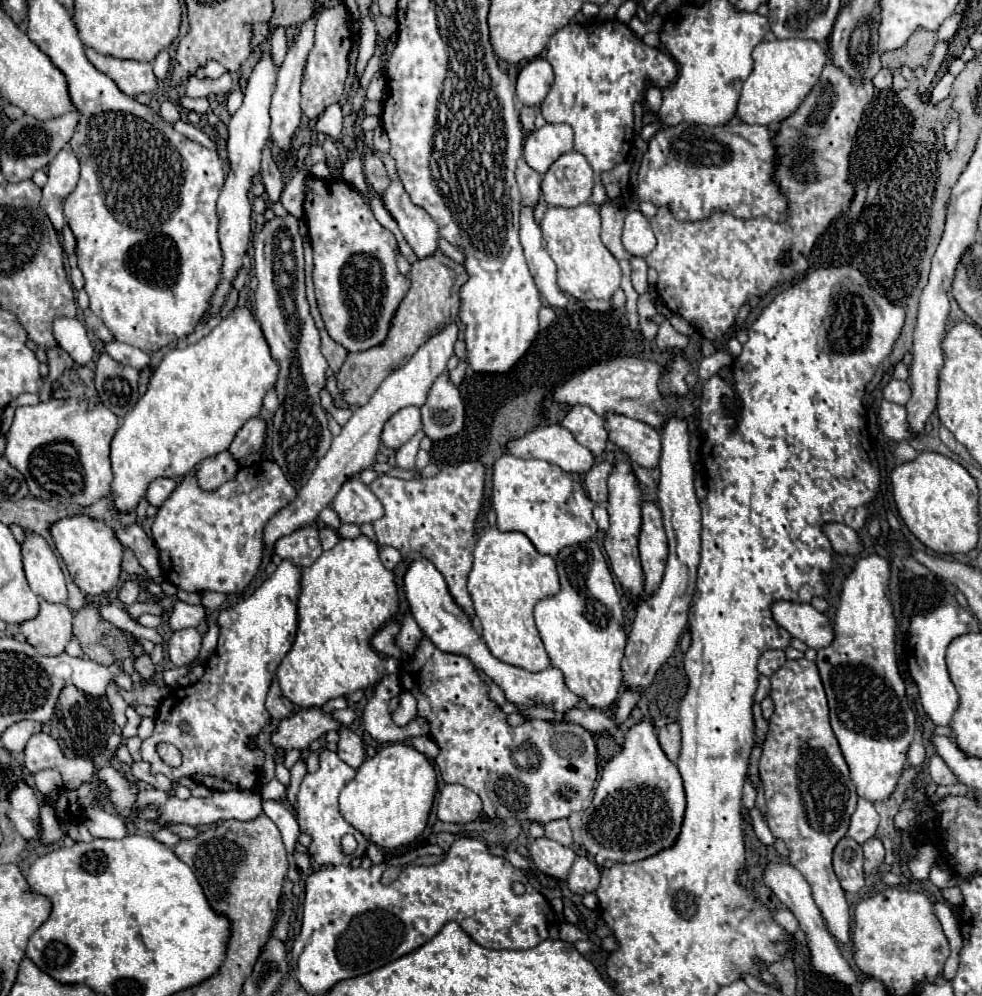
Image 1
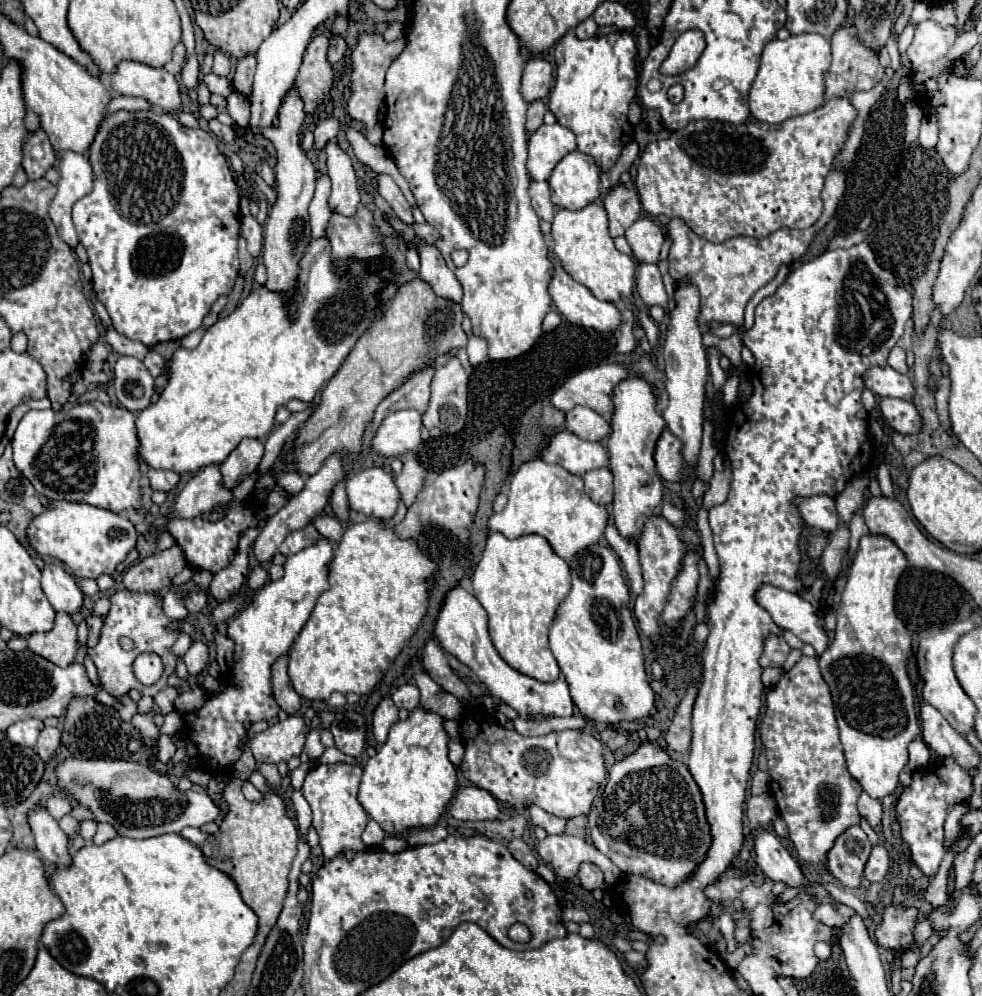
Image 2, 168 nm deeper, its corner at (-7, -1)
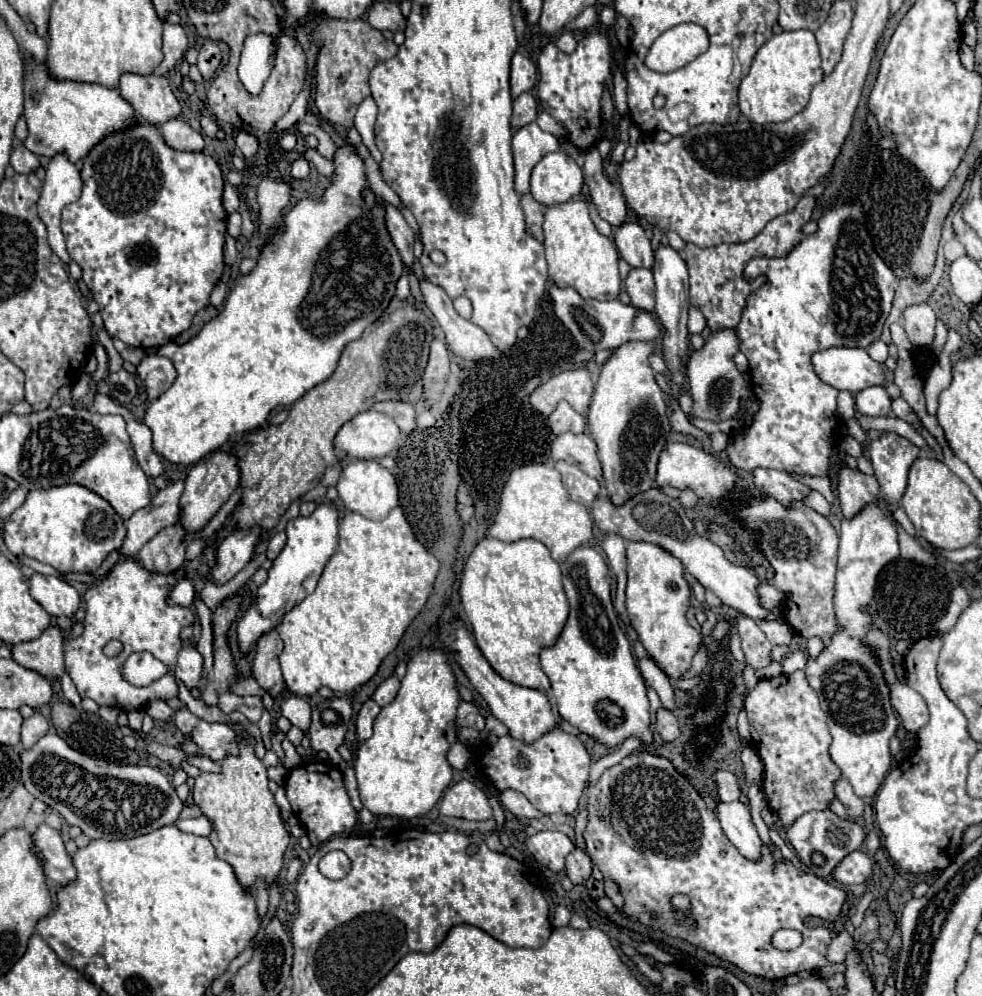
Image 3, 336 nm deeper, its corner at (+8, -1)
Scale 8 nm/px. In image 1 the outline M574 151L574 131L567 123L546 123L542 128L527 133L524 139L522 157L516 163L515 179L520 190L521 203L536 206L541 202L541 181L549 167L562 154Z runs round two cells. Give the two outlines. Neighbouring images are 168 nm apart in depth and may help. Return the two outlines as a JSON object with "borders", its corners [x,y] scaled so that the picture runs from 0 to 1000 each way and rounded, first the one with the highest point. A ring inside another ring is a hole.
{"borders":[[[[556,123],[537,134],[532,158],[543,171],[555,176],[572,155],[585,152],[585,132],[577,123]]],[[[530,158],[525,164],[524,180],[530,191],[531,204],[535,207],[546,207],[551,203],[551,182],[553,176],[547,173]]]]}

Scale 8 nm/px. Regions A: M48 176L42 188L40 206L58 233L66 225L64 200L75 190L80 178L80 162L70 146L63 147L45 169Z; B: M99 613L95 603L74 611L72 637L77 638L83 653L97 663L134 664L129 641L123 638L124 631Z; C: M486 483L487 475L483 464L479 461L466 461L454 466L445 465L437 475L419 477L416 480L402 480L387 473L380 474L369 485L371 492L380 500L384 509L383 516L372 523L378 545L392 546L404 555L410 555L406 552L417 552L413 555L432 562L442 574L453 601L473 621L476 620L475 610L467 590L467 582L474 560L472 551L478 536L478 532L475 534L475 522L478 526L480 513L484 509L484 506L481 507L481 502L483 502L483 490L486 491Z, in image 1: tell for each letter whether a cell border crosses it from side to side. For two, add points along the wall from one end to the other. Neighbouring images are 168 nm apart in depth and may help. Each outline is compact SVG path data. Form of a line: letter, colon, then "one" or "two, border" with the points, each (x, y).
A: one
B: one
C: one

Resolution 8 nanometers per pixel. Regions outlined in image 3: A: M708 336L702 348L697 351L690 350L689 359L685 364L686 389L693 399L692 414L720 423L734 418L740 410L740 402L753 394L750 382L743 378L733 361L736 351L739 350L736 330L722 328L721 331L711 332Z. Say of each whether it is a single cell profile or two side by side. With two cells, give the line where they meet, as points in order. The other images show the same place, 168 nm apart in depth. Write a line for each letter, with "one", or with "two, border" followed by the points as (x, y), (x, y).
A: one

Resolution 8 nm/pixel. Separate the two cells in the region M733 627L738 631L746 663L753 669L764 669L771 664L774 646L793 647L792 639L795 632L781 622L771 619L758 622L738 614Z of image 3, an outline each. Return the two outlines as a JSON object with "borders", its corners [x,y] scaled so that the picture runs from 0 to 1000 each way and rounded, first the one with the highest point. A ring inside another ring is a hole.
{"borders":[[[[752,616],[746,630],[752,634],[754,650],[763,669],[773,673],[785,667],[788,649],[773,631],[772,622]]],[[[785,621],[772,624],[773,631],[781,638],[781,641],[787,649],[804,649],[808,650],[807,642],[810,635],[807,635],[795,624]]]]}

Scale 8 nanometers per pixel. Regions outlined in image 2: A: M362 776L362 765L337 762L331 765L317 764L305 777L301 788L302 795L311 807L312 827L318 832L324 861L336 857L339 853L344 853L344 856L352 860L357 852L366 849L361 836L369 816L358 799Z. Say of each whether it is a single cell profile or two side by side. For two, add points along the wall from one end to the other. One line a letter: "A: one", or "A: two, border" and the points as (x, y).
A: one

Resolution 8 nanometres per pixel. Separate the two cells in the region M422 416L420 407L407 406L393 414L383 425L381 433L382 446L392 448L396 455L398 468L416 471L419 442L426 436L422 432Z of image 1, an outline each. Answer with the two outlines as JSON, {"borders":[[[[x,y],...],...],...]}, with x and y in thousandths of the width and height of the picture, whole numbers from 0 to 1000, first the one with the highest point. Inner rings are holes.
{"borders":[[[[414,408],[400,416],[390,427],[388,435],[389,448],[399,450],[398,454],[411,448],[427,432],[430,432],[428,409]]],[[[427,432],[424,434],[420,441],[415,442],[411,448],[404,451],[402,455],[405,470],[411,472],[424,473],[424,459],[425,453],[428,451],[427,444],[432,440],[434,436]]]]}

